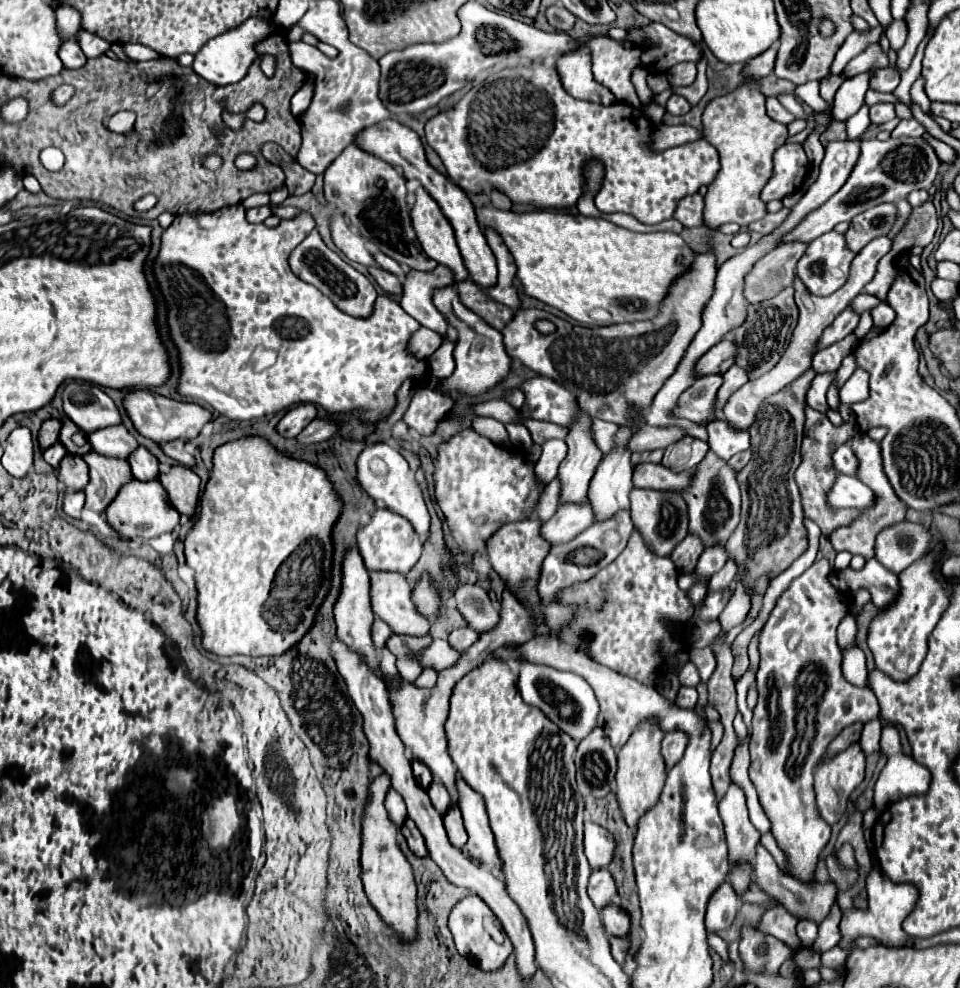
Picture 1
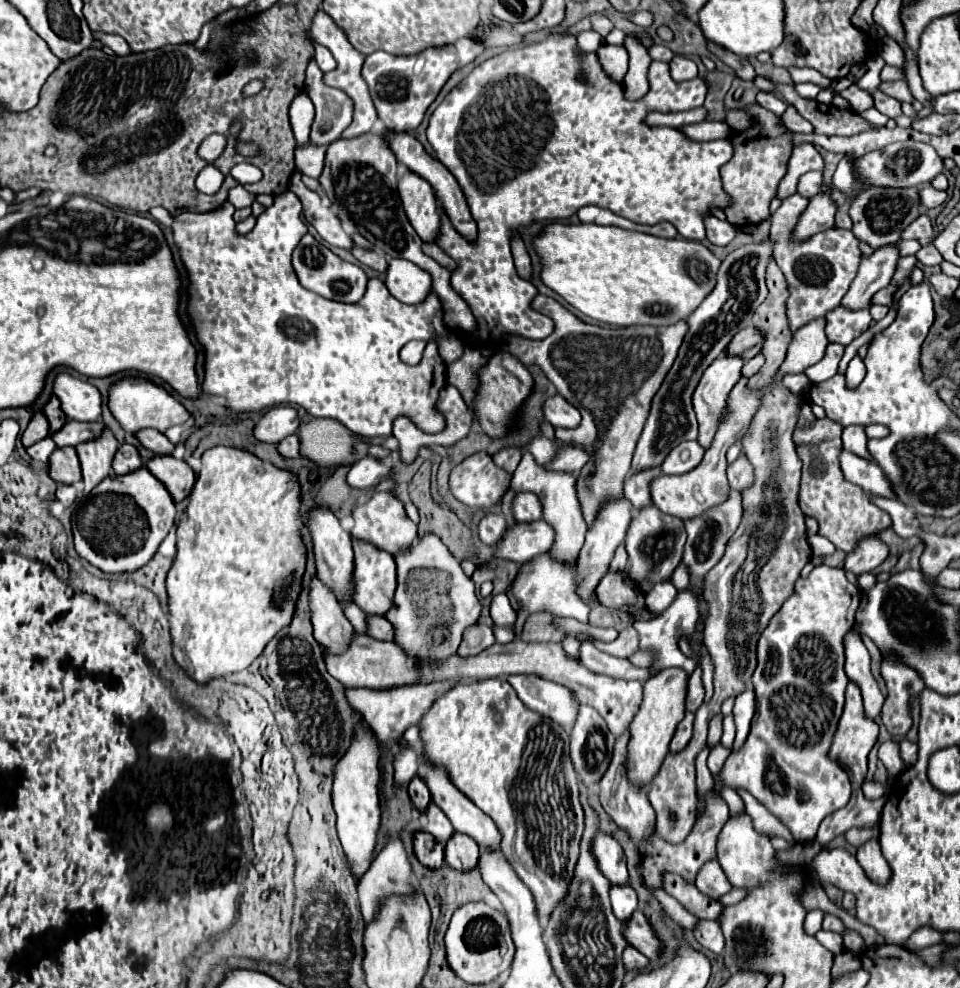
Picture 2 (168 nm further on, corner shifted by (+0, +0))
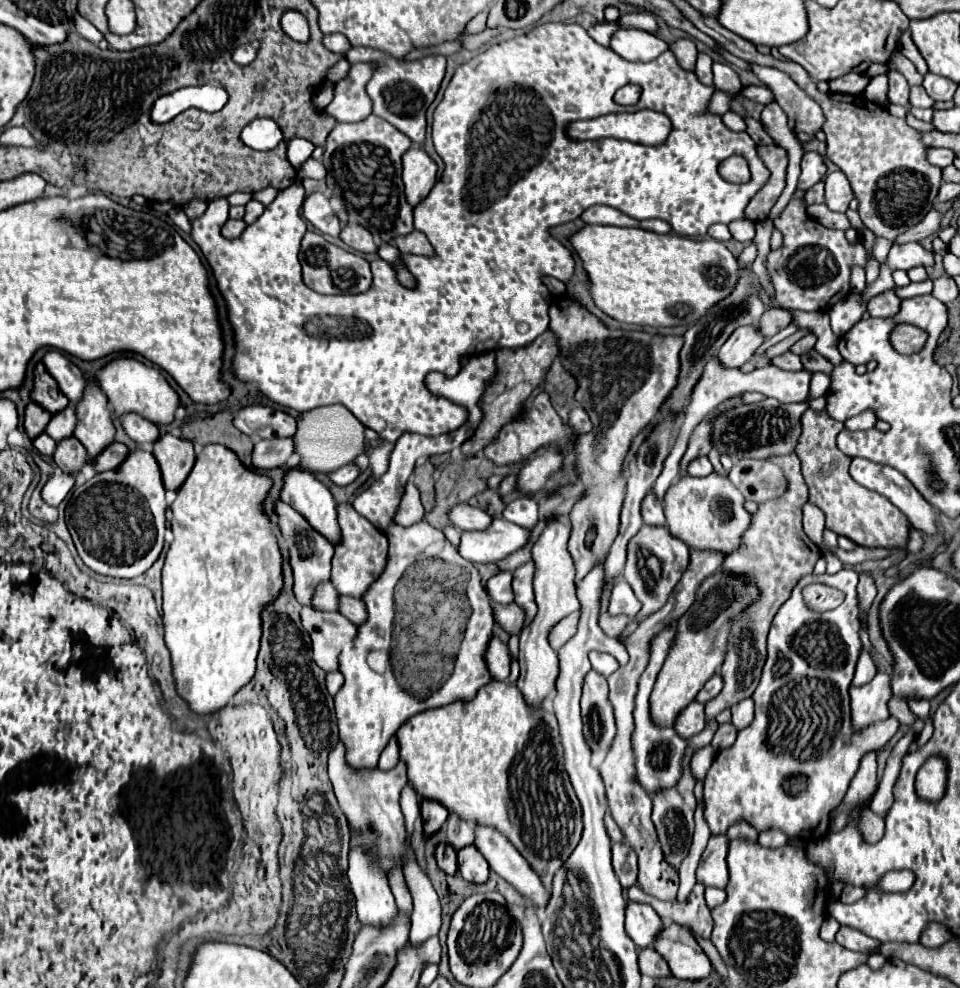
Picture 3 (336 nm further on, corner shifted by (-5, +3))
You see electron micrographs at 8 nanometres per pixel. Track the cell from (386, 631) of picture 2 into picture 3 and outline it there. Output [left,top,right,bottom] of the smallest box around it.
[339,594,367,624]

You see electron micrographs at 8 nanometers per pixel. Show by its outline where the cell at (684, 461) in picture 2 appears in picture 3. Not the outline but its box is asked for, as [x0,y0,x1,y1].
[687,456,713,478]

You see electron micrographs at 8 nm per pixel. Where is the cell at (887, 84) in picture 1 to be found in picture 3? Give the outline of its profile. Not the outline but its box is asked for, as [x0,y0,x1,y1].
[909,86,935,108]

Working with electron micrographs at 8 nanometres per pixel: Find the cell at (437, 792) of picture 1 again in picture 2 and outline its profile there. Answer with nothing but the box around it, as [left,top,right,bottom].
[426,801,454,843]

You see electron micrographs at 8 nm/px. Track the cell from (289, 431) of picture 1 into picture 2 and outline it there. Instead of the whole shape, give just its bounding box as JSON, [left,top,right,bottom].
[254,407,300,443]

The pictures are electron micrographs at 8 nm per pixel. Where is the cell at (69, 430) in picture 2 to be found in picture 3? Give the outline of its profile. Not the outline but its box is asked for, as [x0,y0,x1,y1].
[47,406,75,442]

